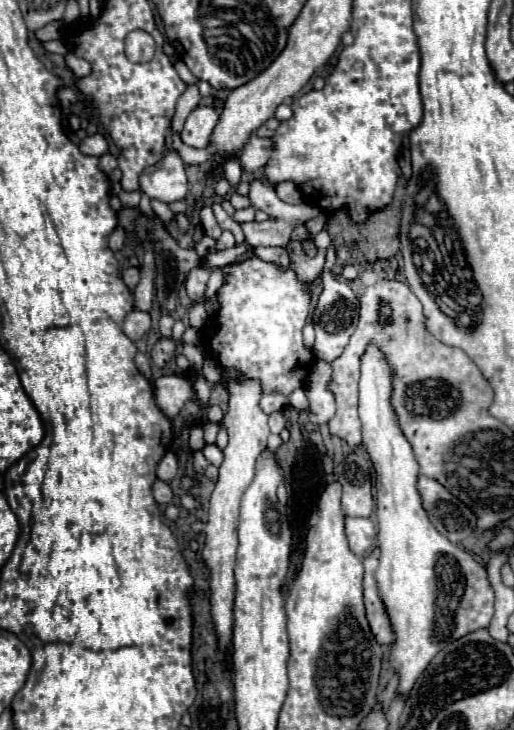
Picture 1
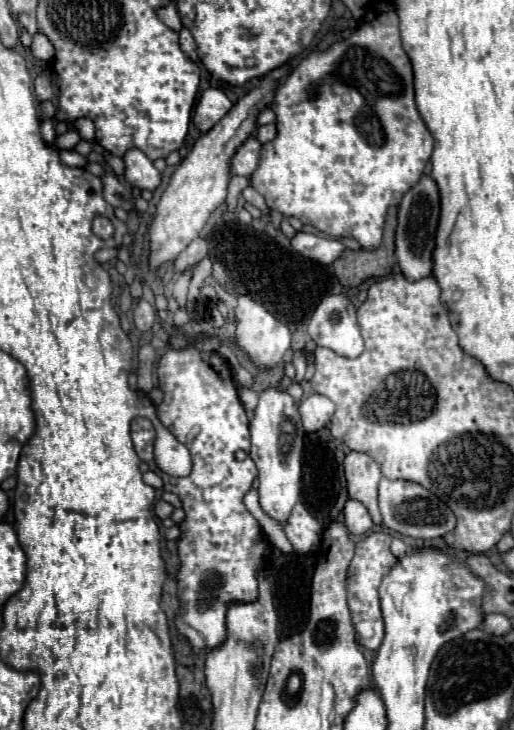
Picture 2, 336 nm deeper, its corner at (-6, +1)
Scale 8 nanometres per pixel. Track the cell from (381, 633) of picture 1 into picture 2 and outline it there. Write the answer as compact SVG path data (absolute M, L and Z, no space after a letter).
M381 531L369 533L361 541L357 541L355 557L353 557L353 561L349 565L349 573L347 573L347 597L349 597L349 609L351 609L353 623L359 623L359 621L373 621L375 623L375 633L371 639L359 637L359 643L371 651L379 649L379 645L383 641L383 619L381 619L377 589L379 589L383 575L397 563L397 557L389 551L389 543L391 543L391 535L381 533Z

